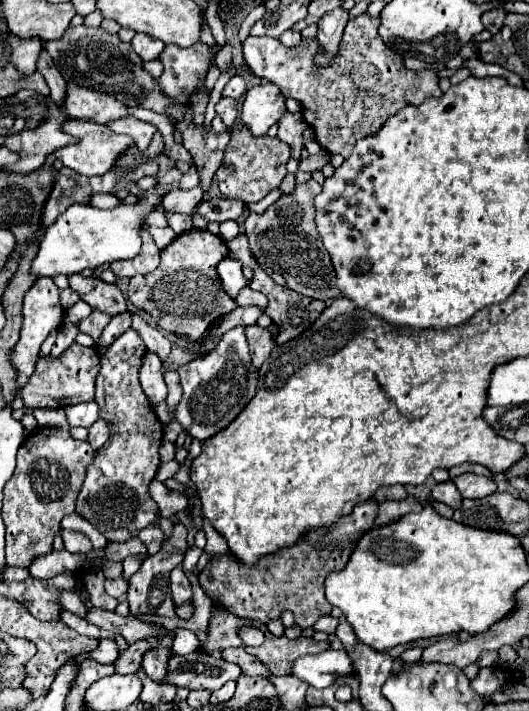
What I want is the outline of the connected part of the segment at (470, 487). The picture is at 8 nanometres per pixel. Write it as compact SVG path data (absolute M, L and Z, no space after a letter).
M463 473L459 477L453 479L457 489L461 491L463 497L467 499L479 499L479 497L487 497L491 493L497 491L497 485L493 479L489 477L479 477L479 475L473 475L473 473Z

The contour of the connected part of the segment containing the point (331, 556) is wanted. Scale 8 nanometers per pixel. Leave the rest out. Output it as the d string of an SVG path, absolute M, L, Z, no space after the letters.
M369 499L367 503L359 503L353 513L345 515L331 527L309 531L299 539L299 545L279 549L271 555L263 555L257 565L243 565L229 555L215 557L207 563L207 567L199 573L199 585L209 593L217 605L235 611L239 617L269 621L279 619L281 611L287 609L295 615L295 621L301 629L313 627L315 621L331 613L331 605L325 599L323 581L331 571L343 569L351 551L355 549L355 539L359 533L373 527L377 517L377 501Z

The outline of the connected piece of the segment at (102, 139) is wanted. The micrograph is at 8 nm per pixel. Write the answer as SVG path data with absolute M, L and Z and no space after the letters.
M67 119L67 121L63 123L63 131L69 133L69 135L75 139L75 143L59 149L59 151L55 153L57 159L59 159L65 167L77 171L79 175L87 175L87 177L107 173L107 171L115 165L117 157L119 157L129 145L133 145L133 139L131 139L129 135L117 135L117 133L113 133L113 131L107 131L105 125L91 123L91 121L73 121L73 119Z

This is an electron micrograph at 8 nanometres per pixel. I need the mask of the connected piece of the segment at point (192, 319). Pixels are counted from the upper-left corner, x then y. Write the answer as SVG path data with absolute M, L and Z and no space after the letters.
M199 229L185 231L161 251L161 263L155 271L131 279L127 291L129 301L149 313L159 329L199 339L215 319L237 307L235 301L225 295L215 275L215 267L223 257L227 257L227 247L221 237Z

